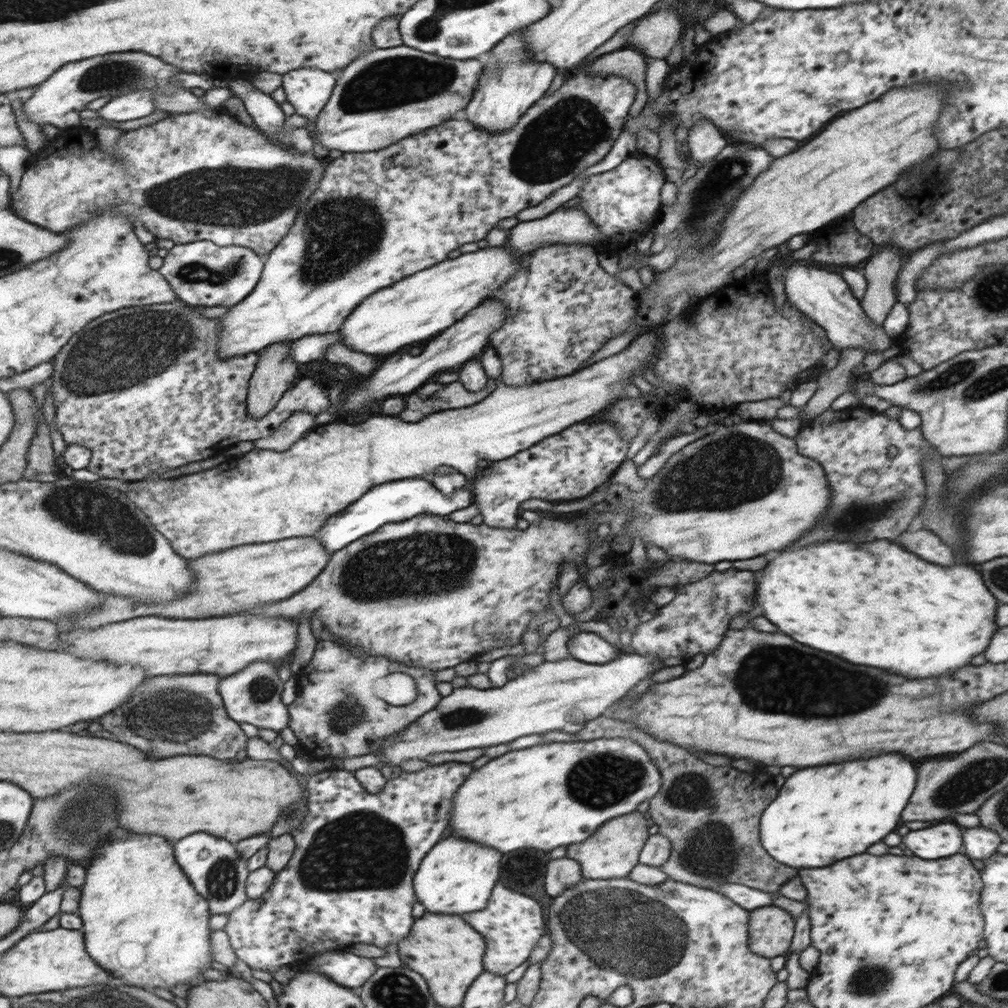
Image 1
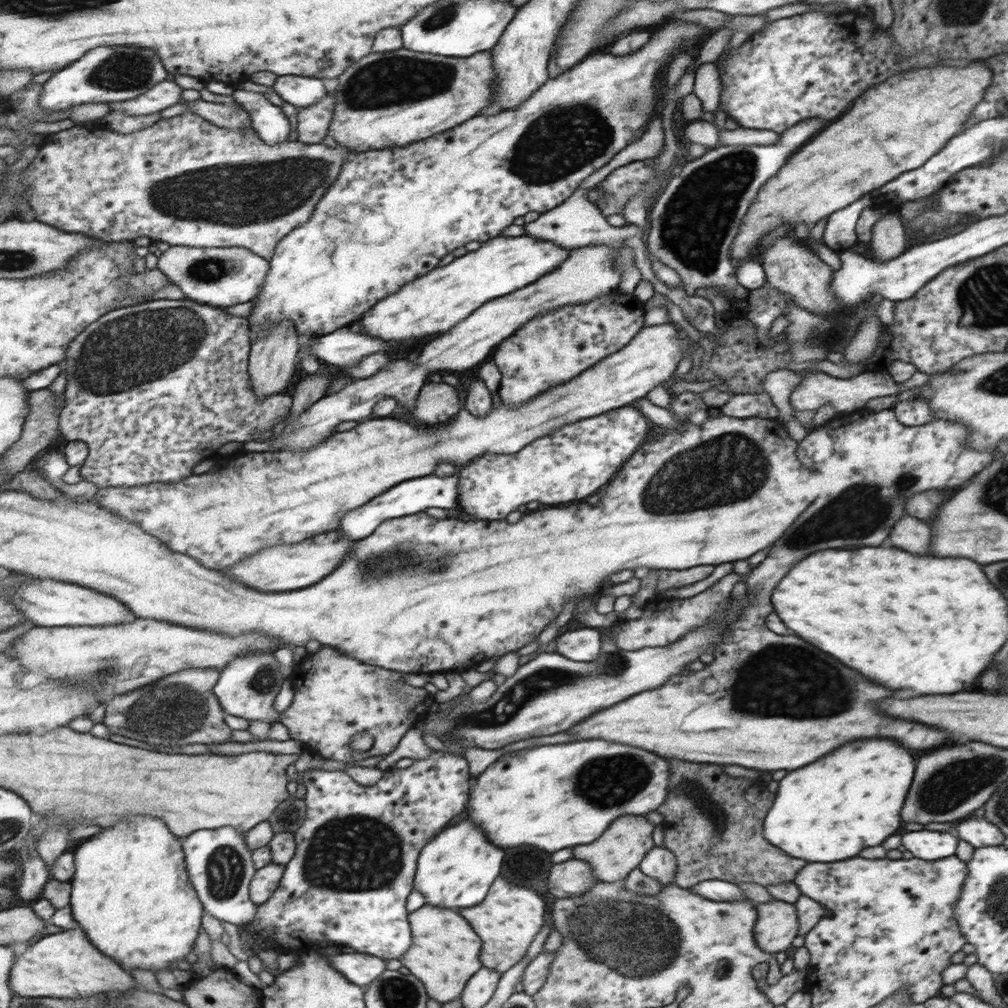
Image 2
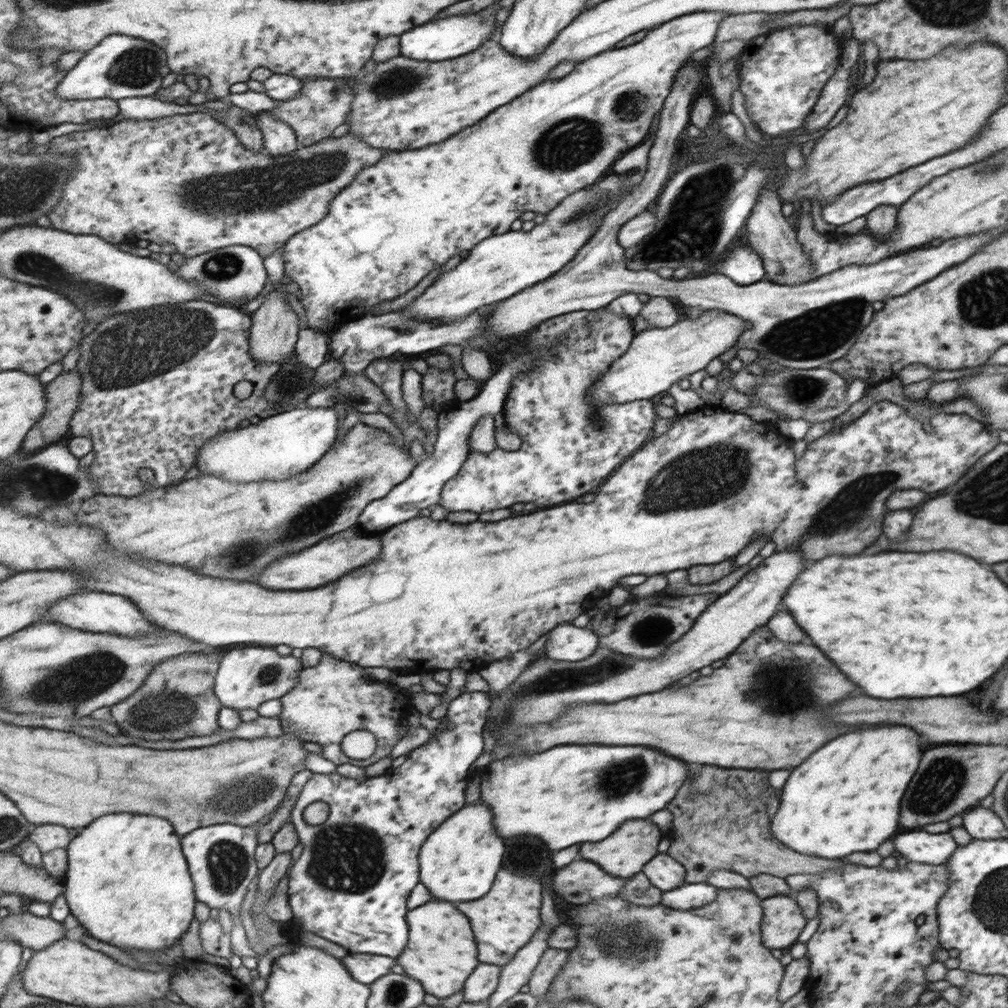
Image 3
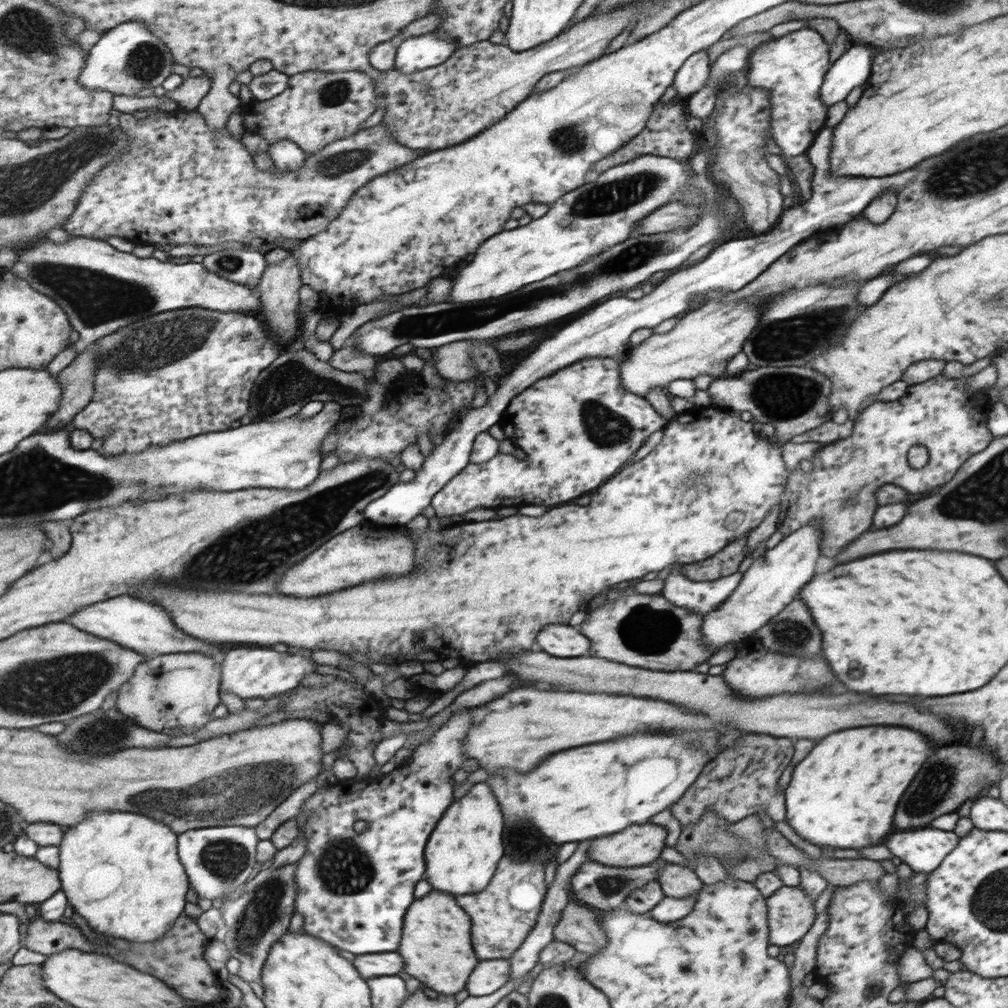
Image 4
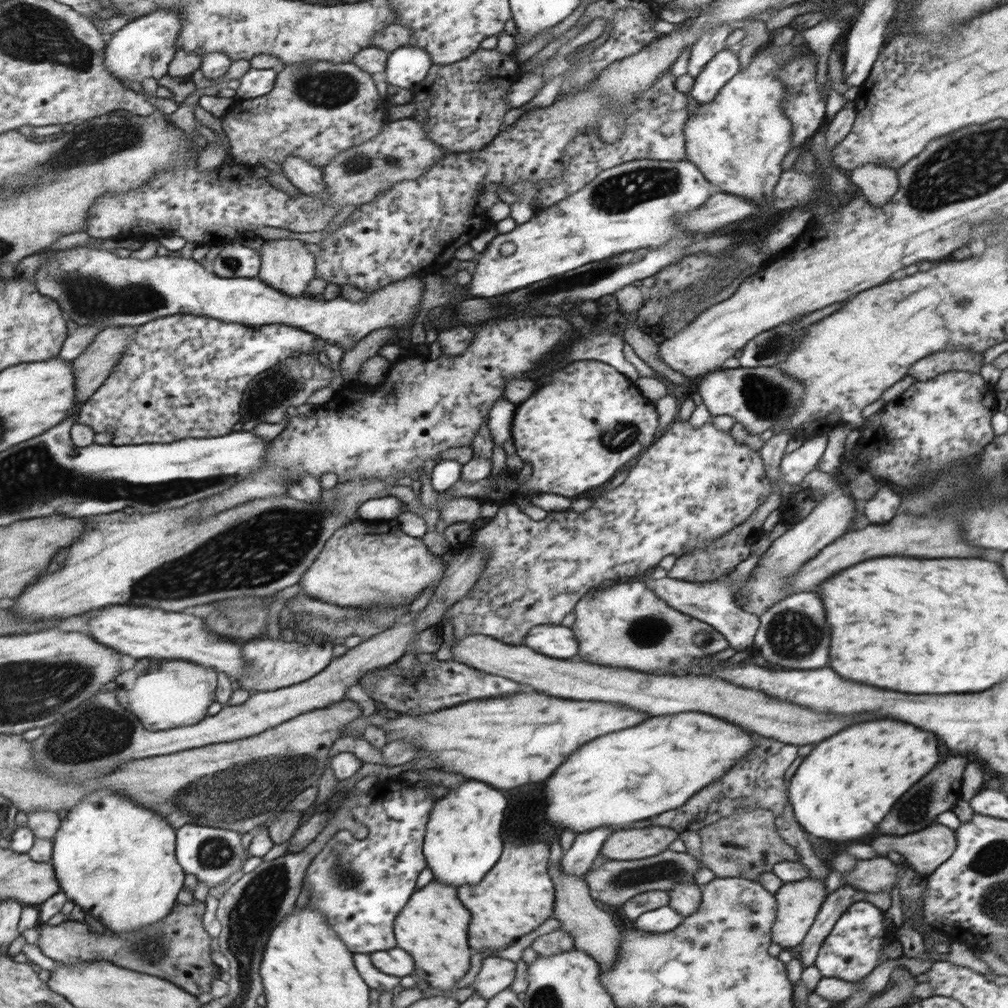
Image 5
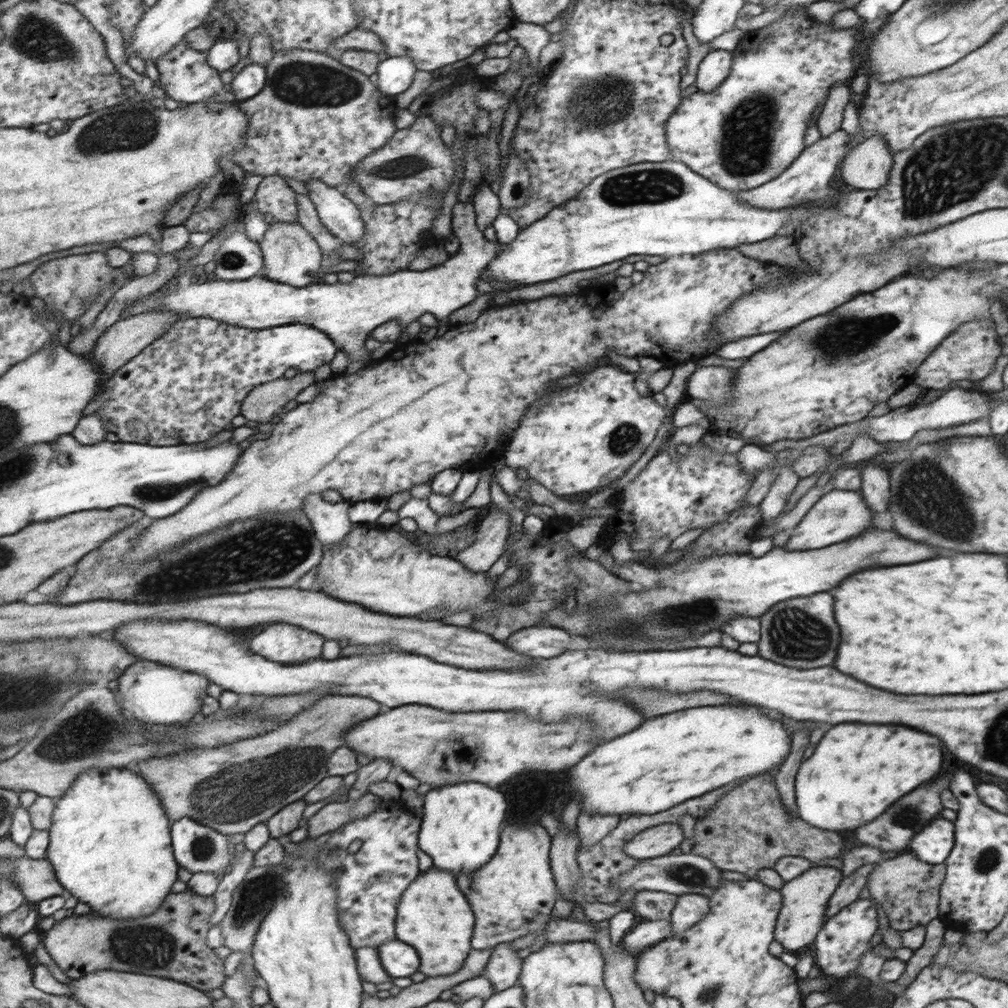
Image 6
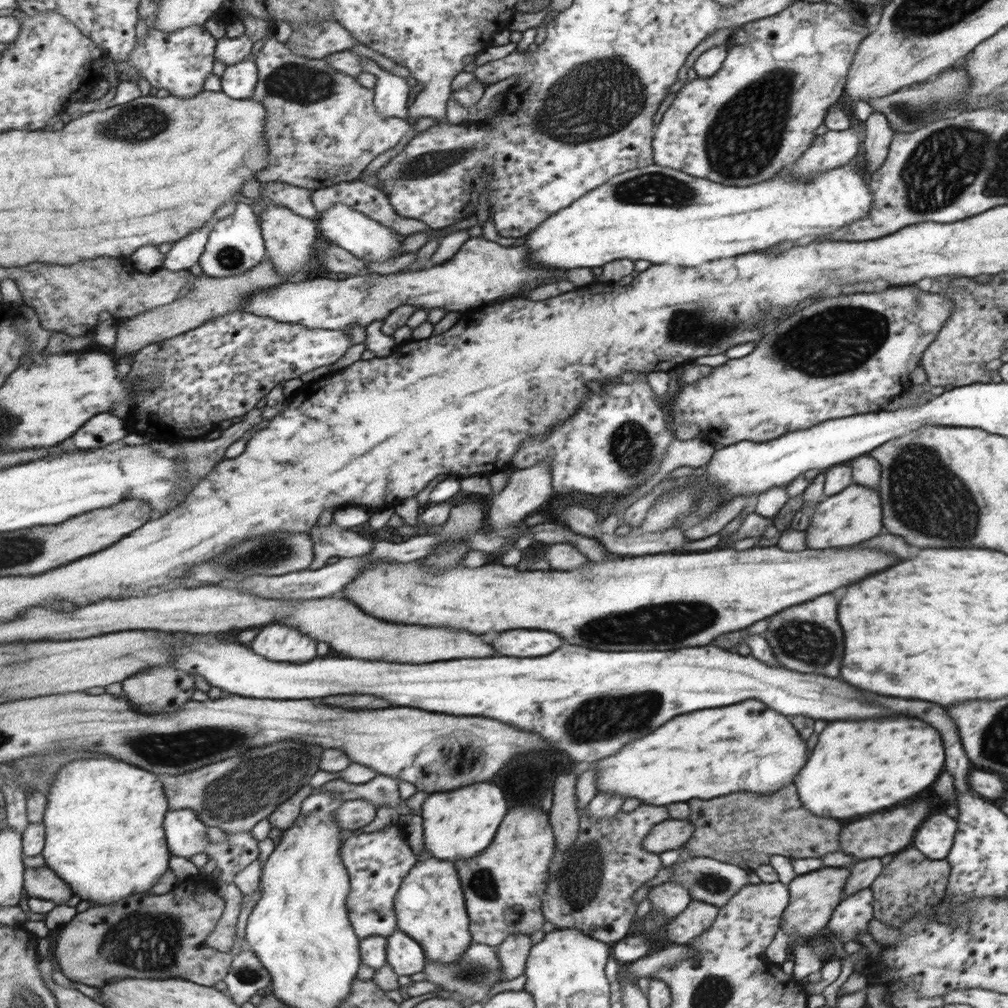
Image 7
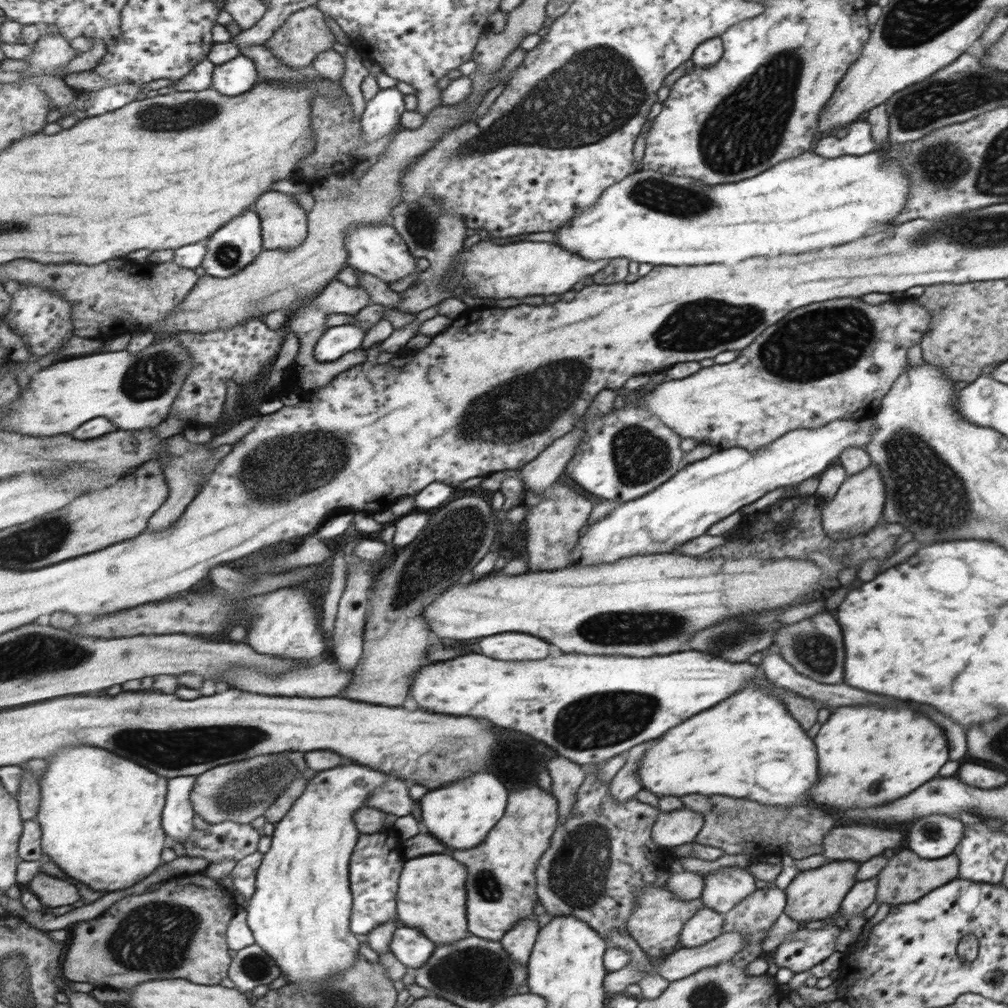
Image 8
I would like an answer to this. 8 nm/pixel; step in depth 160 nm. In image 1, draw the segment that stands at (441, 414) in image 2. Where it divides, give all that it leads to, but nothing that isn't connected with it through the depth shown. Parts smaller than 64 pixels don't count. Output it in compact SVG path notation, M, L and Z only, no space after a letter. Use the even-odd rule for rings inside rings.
M429 381L405 396L405 406L397 416L402 420L416 422L435 412L472 406L491 392L490 386L478 392L470 392L460 381L449 384L432 384Z

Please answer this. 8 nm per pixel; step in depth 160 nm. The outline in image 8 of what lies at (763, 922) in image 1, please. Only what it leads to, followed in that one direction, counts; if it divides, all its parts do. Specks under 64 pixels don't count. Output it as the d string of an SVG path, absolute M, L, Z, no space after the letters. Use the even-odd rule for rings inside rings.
M841 860L826 863L824 866L810 870L799 871L787 886L788 906L786 915L796 922L824 920L832 917L841 910L844 903L844 896L856 882L856 872L858 872L858 862L852 860Z

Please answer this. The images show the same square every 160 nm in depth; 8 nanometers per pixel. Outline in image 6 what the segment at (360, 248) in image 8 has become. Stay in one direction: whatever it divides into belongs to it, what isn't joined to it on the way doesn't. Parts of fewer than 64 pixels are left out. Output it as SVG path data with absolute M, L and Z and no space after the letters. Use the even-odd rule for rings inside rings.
M315 178L306 184L311 188L310 198L317 204L322 222L337 237L350 245L354 245L367 234L366 224L361 216L361 208L354 203L354 200L350 200L348 196L344 195L343 188L332 187L321 180L315 180Z

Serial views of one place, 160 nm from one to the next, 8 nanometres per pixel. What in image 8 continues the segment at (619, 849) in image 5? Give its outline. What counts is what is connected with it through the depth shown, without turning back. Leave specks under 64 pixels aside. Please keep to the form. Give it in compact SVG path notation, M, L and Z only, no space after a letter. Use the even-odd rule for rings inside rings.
M690 809L660 813L653 824L651 838L660 848L667 849L694 844L705 824L705 816Z

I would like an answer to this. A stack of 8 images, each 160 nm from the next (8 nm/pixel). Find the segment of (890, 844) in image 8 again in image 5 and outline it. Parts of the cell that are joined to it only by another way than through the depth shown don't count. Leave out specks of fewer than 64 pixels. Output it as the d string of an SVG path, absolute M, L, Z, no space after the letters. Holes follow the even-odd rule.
M950 756L948 760L944 760L942 764L938 764L938 768L934 772L930 772L930 776L926 776L926 780L922 780L922 784L914 784L914 788L910 788L910 792L906 792L906 796L902 796L902 800L898 800L898 808L894 808L894 812L890 812L890 816L886 816L886 820L882 820L882 828L878 828L876 834L886 834L886 836L902 836L902 834L910 834L910 832L918 832L930 824L936 822L936 816L950 810L954 802L958 802L961 797L962 774L964 768L968 764L970 758L967 756Z

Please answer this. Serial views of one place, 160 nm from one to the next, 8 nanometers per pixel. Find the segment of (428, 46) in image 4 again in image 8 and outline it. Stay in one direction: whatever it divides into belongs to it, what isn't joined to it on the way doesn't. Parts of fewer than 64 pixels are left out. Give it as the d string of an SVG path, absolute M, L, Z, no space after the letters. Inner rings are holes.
M396 86L380 89L378 94L365 104L364 113L361 115L365 142L375 142L391 134L398 126L400 114L404 110L404 94L396 90Z

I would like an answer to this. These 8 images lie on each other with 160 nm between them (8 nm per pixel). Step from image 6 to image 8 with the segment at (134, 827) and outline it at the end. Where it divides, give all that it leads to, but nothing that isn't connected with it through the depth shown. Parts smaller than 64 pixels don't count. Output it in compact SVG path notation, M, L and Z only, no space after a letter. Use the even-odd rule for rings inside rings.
M79 744L61 748L55 755L48 758L48 766L43 780L42 788L42 804L41 812L37 819L43 826L43 850L60 868L66 870L66 874L72 878L78 878L82 882L86 882L90 888L94 890L105 890L106 892L116 892L116 890L126 890L130 886L136 886L140 880L148 878L150 874L154 874L160 866L164 866L162 860L162 852L164 848L169 846L171 839L168 837L165 829L165 810L169 799L169 780L156 772L152 772L151 768L142 766L138 761L130 760L130 757L123 757L117 752L110 752L107 748L92 746L89 744Z

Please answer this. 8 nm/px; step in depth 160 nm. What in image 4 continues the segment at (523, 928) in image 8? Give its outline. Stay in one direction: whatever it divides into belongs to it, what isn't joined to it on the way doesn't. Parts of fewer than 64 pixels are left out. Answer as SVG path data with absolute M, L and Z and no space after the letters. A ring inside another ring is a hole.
M509 959L484 960L482 964L478 964L478 972L474 972L474 976L470 978L470 988L465 989L470 996L488 996L502 988L508 982L508 976Z

